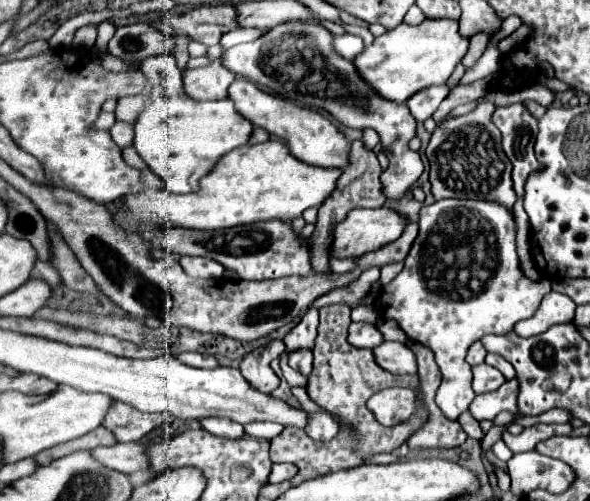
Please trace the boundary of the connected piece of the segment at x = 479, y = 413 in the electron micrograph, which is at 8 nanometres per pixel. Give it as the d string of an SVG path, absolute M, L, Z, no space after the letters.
M511 379L505 381L497 391L477 395L475 401L471 403L469 411L477 421L483 419L495 419L501 411L509 411L515 417L519 417L519 407L517 407L517 395L519 395L519 381Z

